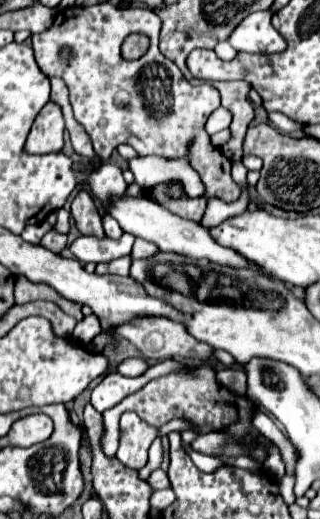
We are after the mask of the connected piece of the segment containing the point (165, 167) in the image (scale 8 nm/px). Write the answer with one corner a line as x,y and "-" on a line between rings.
148,155
148,157
130,159
128,165
136,177
136,183
144,191
148,191
168,179
180,179
190,197
206,197
206,187
186,157
166,159
166,157
158,157
158,155

